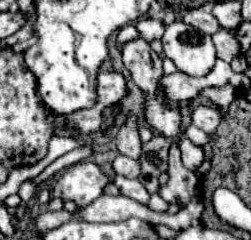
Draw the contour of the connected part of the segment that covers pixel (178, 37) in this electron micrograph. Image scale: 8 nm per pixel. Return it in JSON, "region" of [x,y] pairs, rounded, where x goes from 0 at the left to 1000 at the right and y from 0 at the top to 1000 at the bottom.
{"region":[[[725,88],[677,96],[637,171],[653,229],[693,254],[709,296],[741,313],[821,313],[861,254],[861,204],[837,146],[797,138]]]}

